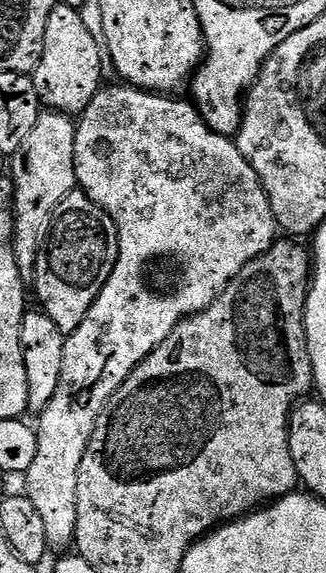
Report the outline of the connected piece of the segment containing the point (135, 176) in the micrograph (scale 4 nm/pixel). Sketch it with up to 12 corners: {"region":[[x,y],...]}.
{"region":[[103,86],[78,187],[118,260],[66,336],[24,494],[76,533],[106,403],[279,238],[191,102]]}

